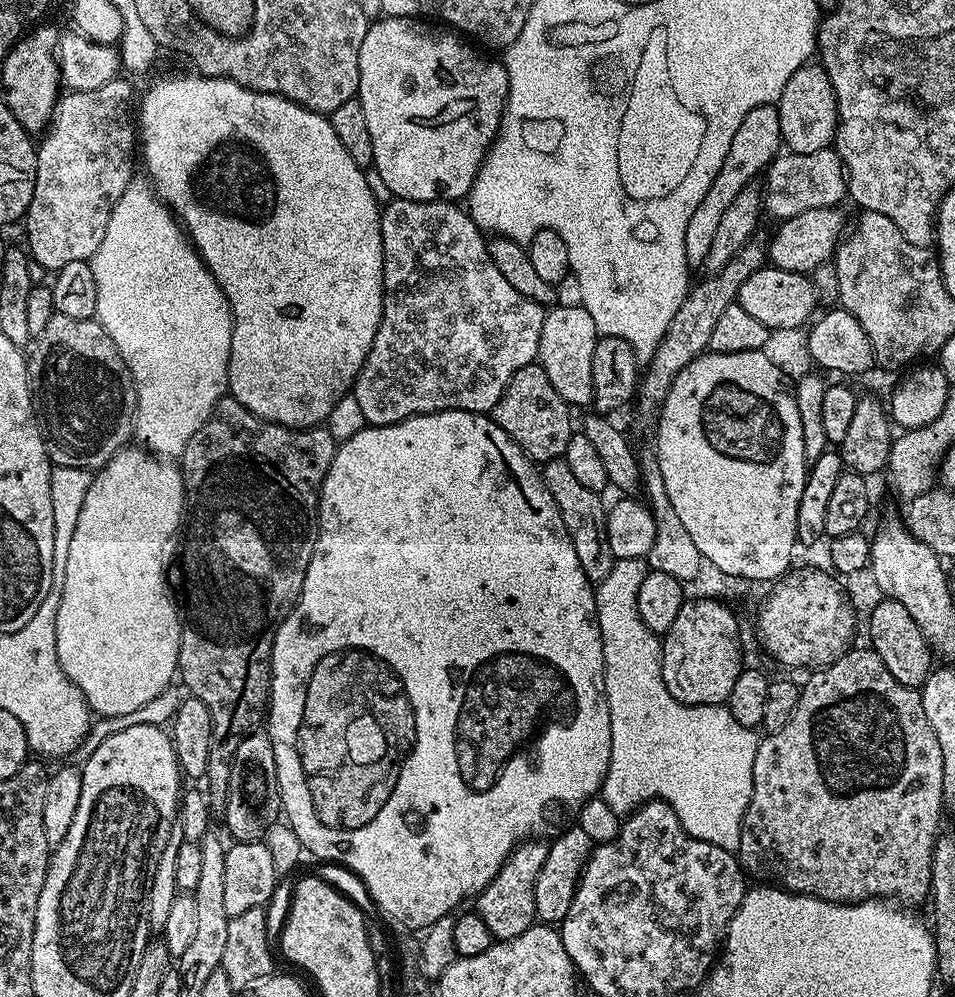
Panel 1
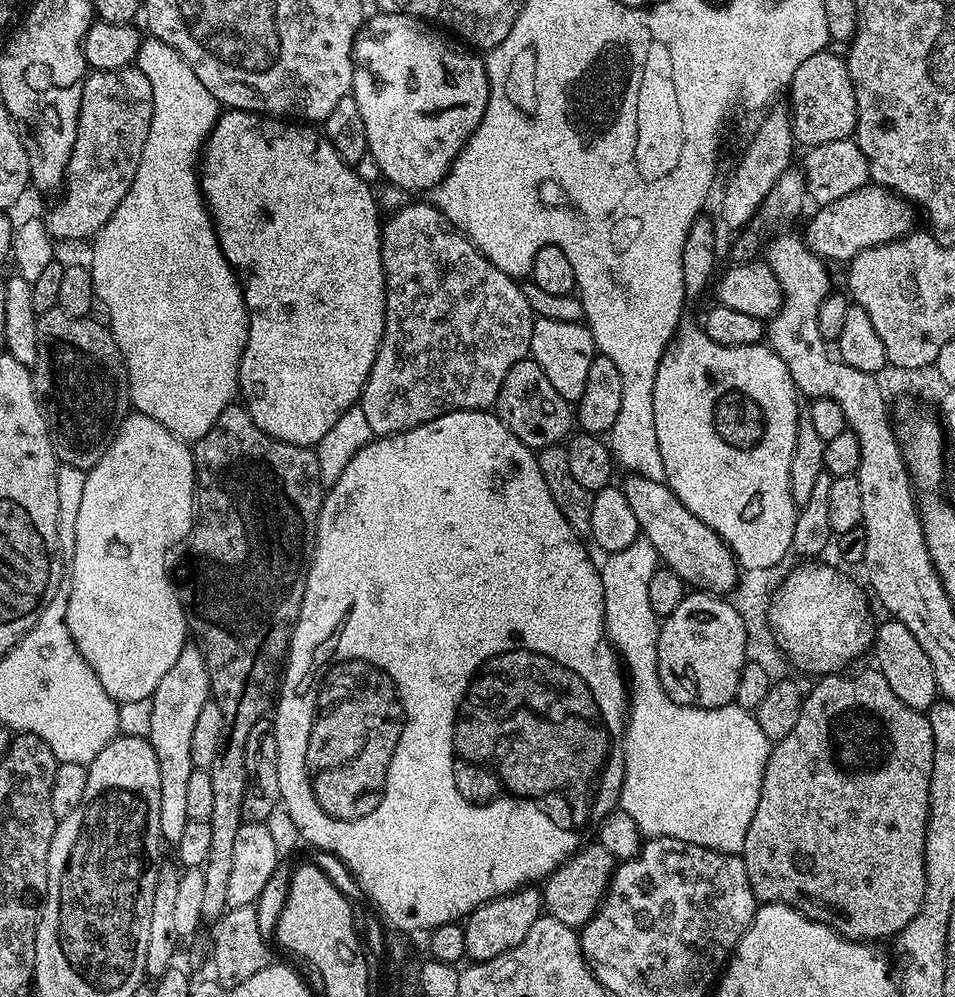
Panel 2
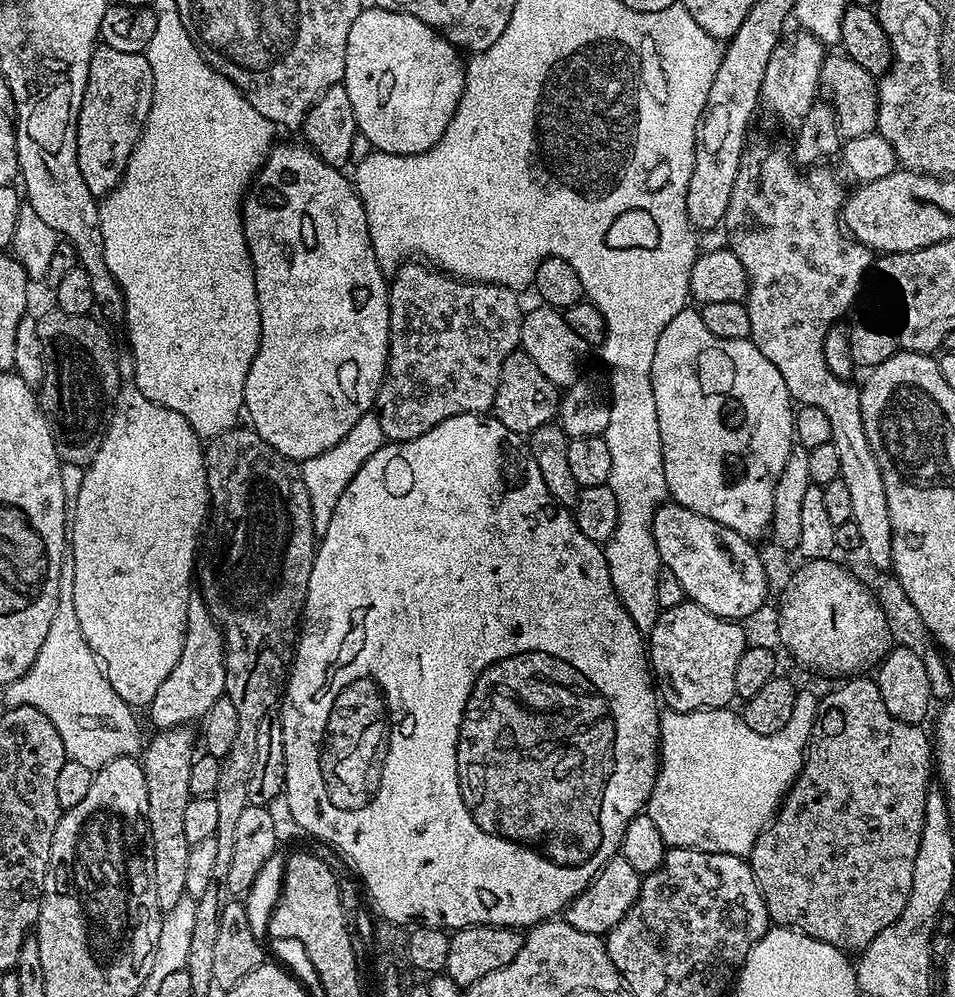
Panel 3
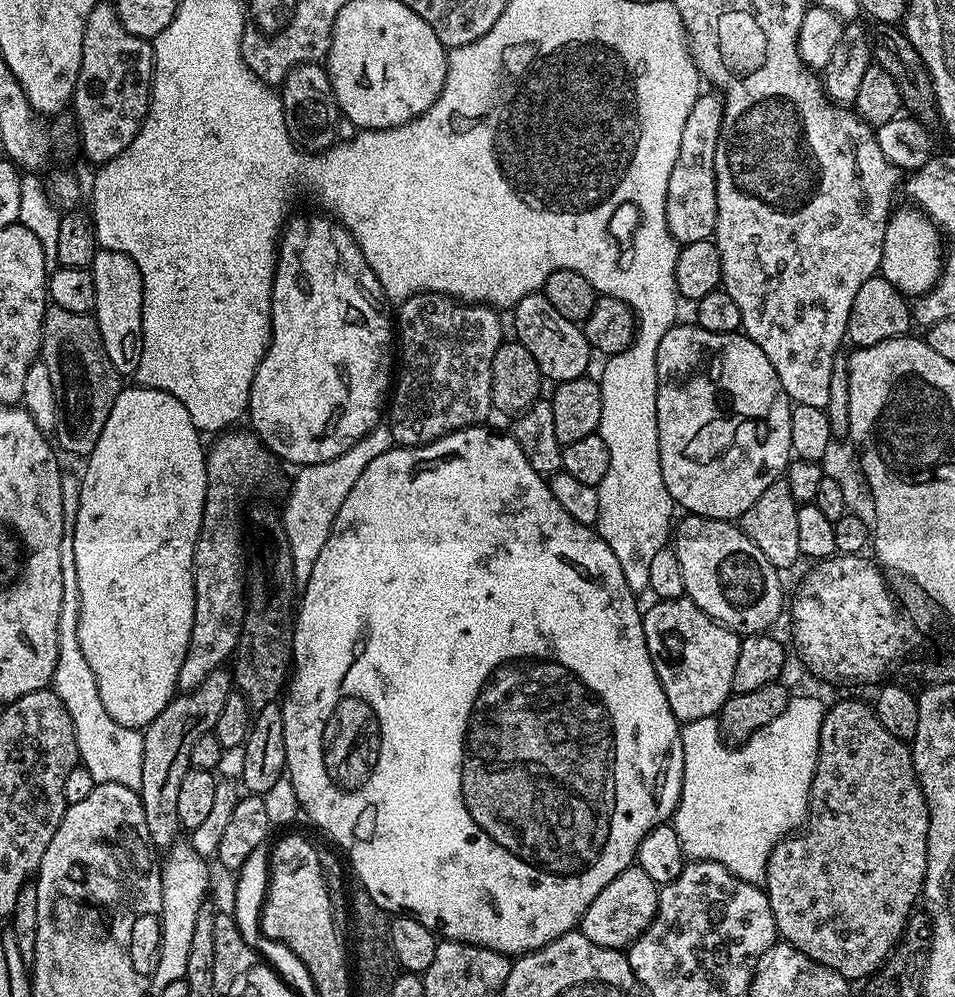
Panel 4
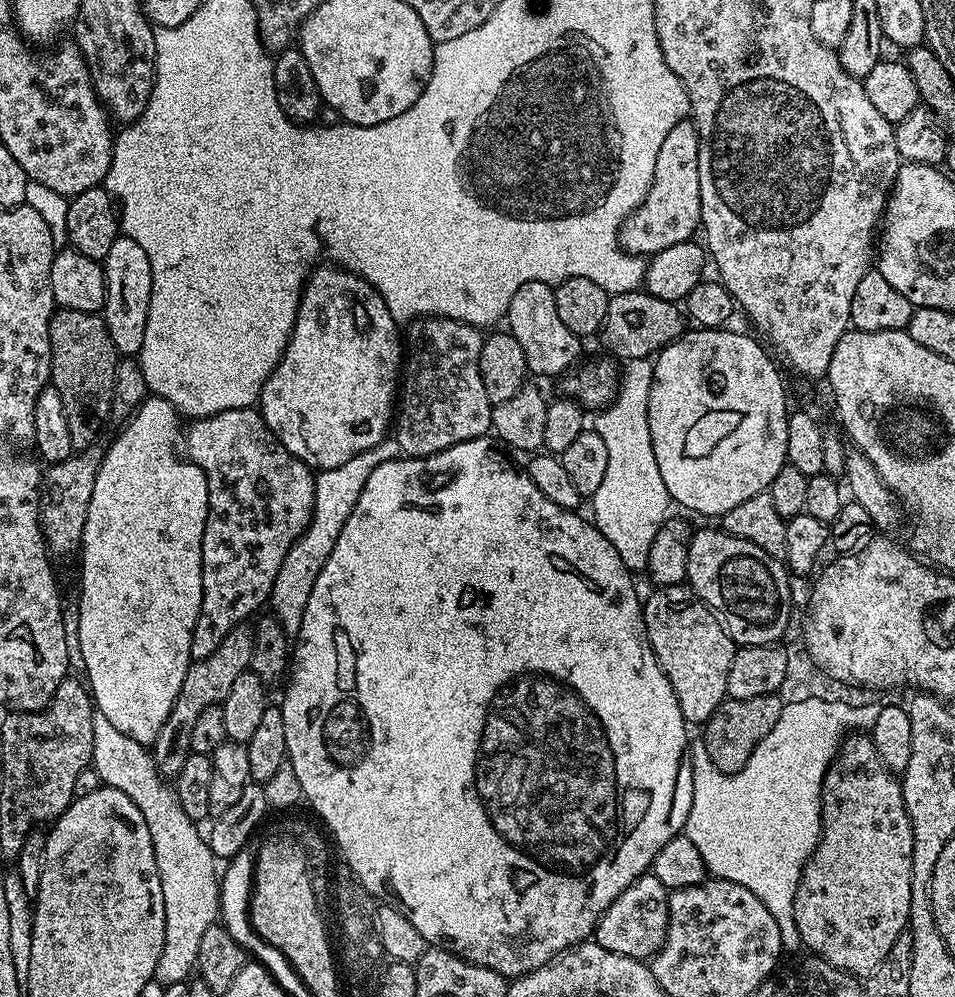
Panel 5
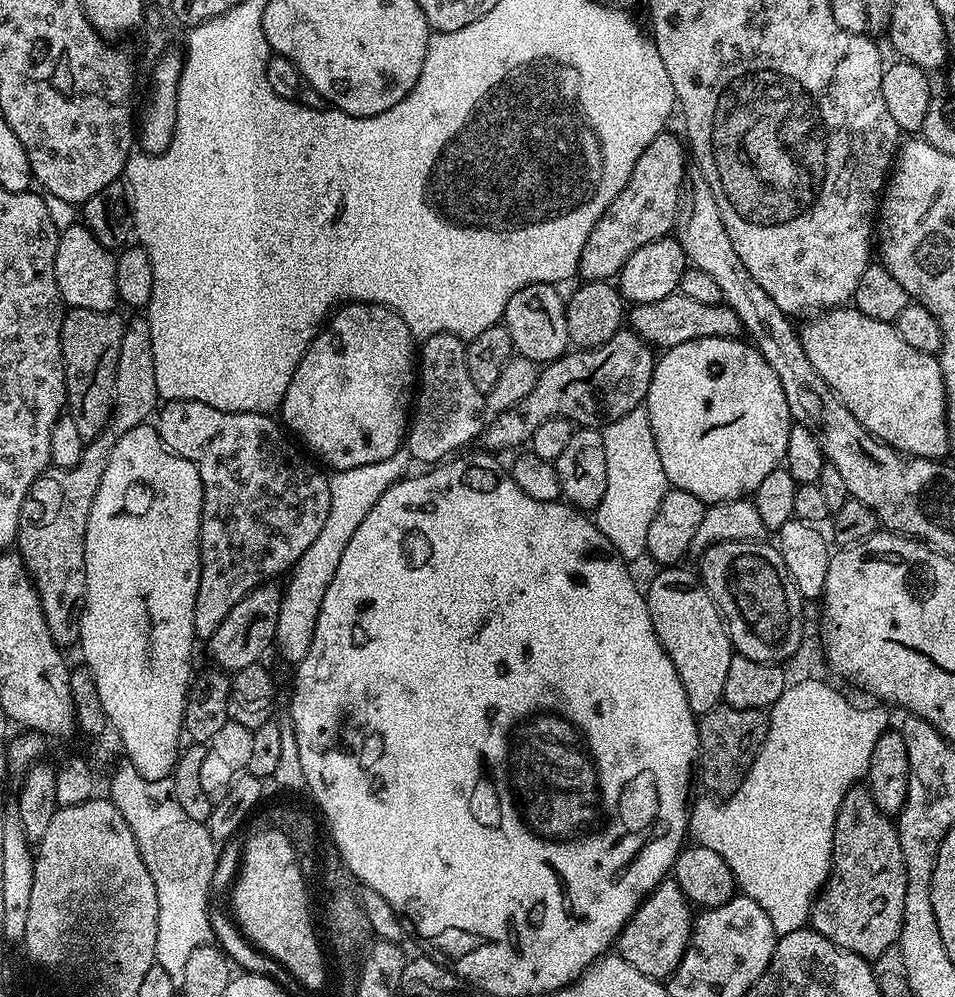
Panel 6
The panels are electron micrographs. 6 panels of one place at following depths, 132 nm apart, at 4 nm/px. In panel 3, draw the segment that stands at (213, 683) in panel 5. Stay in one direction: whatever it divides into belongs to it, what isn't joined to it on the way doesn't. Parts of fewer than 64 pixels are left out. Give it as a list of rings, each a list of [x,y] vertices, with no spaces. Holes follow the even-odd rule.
[[[181,726],[157,731],[157,736],[149,744],[147,741],[142,752],[148,782],[148,825],[154,850],[154,890],[164,914],[174,910],[186,896],[186,862],[190,862],[190,846],[186,834],[182,834],[182,821],[190,799],[190,766],[194,759],[192,730]]]

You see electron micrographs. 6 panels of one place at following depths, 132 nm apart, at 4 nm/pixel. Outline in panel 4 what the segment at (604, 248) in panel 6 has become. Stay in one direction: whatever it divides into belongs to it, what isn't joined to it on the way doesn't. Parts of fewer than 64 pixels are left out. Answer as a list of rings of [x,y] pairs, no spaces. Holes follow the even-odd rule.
[[[705,94],[694,102],[686,127],[682,129],[682,146],[678,152],[678,162],[670,174],[668,187],[668,228],[676,243],[683,246],[712,240],[718,218],[718,198],[716,197],[716,164],[712,160],[715,148],[716,130],[720,122],[720,106],[716,99]]]

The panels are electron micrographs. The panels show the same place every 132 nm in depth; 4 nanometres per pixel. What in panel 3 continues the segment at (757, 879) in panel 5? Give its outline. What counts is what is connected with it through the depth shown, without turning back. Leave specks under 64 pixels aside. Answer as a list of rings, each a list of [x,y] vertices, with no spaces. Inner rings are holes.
[[[801,691],[787,729],[773,736],[750,730],[743,715],[736,713],[735,716],[728,708],[704,708],[700,712],[661,711],[658,716],[658,771],[647,797],[646,815],[658,826],[658,834],[662,834],[665,845],[747,857],[800,773],[817,703],[815,692]]]

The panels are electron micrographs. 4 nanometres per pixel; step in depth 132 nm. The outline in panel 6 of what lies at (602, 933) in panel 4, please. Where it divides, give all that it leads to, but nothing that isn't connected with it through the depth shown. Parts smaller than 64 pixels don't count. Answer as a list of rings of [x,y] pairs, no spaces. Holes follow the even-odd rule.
[[[665,878],[640,903],[638,910],[634,910],[634,914],[616,937],[615,951],[623,960],[630,962],[634,970],[642,970],[642,974],[646,974],[651,980],[663,981],[671,976],[678,962],[682,962],[682,954],[686,954],[686,946],[692,937],[693,919],[693,905],[682,894],[676,879]]]

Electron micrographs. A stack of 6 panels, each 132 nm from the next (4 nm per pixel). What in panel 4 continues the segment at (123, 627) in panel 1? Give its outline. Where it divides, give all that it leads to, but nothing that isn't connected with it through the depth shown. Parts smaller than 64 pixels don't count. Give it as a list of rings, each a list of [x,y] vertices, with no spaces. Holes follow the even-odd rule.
[[[139,386],[121,387],[114,406],[110,406],[110,418],[102,426],[102,435],[98,437],[98,446],[87,456],[84,470],[80,477],[80,501],[78,502],[77,522],[74,524],[74,566],[78,570],[78,594],[80,595],[80,621],[78,622],[78,642],[86,662],[94,670],[98,690],[102,694],[103,705],[119,724],[131,728],[143,729],[151,720],[158,718],[166,705],[171,704],[178,692],[178,670],[190,646],[190,634],[194,626],[194,602],[196,601],[196,578],[192,560],[196,557],[196,543],[200,537],[202,514],[208,489],[208,462],[206,444],[203,444],[202,433],[194,426],[190,410],[162,390],[142,388]]]

